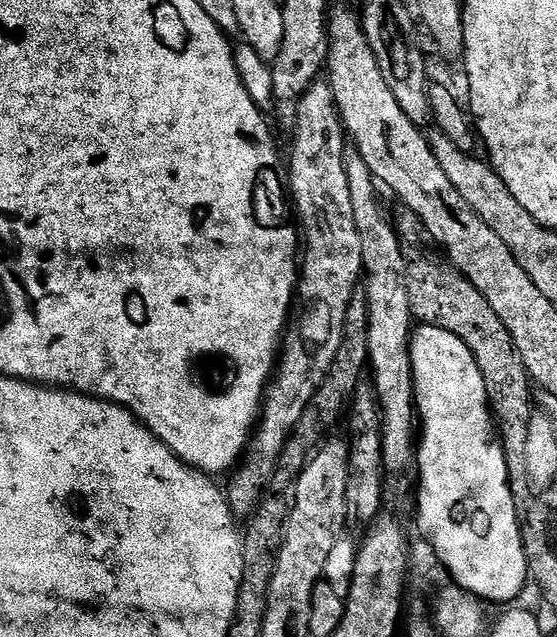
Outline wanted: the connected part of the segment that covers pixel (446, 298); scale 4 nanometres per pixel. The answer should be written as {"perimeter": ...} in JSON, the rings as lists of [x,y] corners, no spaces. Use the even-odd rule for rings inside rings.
{"perimeter":[[[413,259],[409,264],[409,300],[414,320],[427,327],[447,329],[455,333],[475,357],[479,373],[483,373],[487,385],[487,397],[495,420],[496,430],[509,470],[509,482],[514,488],[526,486],[524,457],[526,456],[529,420],[535,414],[534,396],[529,396],[531,380],[529,370],[525,367],[523,357],[507,333],[507,325],[499,321],[495,309],[487,305],[483,293],[471,285],[452,263],[441,259]]]}

